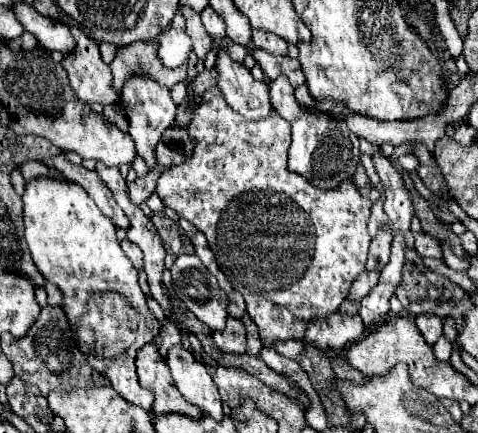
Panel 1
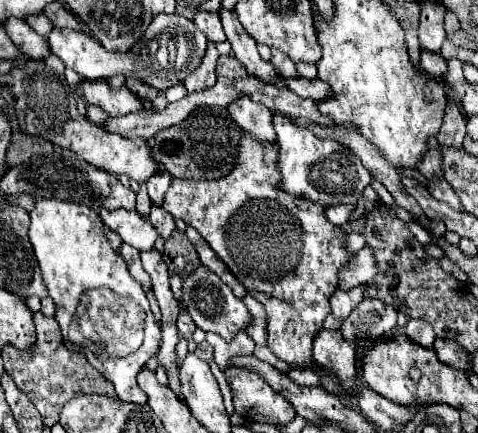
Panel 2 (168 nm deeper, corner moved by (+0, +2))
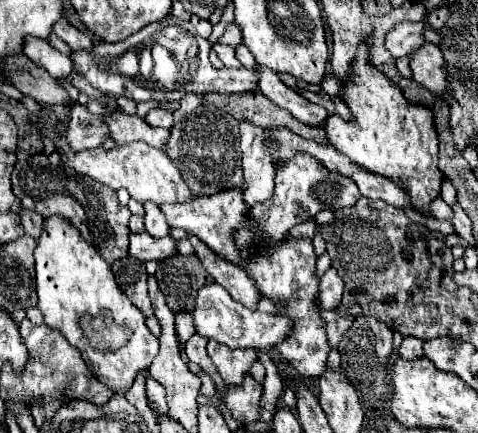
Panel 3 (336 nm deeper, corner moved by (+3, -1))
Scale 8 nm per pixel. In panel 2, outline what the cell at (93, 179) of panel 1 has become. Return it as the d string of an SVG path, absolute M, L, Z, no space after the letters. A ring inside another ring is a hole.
M101 207L101 219L105 221L105 225L115 231L125 243L133 245L135 249L143 251L143 249L151 249L155 239L159 237L159 233L155 231L155 227L147 221L143 221L139 217L139 213L135 211L127 211L127 209L105 209Z

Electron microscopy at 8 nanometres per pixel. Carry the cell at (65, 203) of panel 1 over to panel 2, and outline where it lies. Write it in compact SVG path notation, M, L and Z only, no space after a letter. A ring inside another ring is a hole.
M49 197L35 201L31 211L29 239L39 261L43 281L49 289L49 297L57 305L55 319L67 347L81 351L87 361L115 385L115 393L121 401L145 405L147 395L137 385L137 373L159 349L161 329L153 319L143 287L131 277L125 259L121 259L121 255L111 247L103 229L105 223L91 207ZM89 289L99 289L99 295L103 297L103 313L99 311L97 319L91 323L97 327L97 341L73 343L67 335L69 325L77 313L81 297Z

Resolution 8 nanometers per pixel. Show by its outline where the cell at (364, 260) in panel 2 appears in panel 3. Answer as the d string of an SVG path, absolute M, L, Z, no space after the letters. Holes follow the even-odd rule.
M326 270L324 276L320 278L320 286L318 286L318 308L320 310L334 310L336 304L340 302L342 296L342 280L334 274L334 270Z

